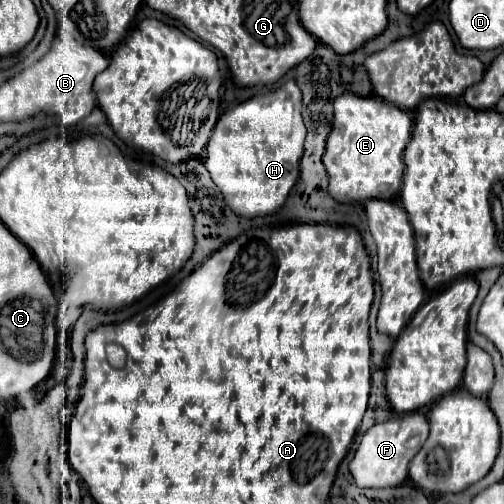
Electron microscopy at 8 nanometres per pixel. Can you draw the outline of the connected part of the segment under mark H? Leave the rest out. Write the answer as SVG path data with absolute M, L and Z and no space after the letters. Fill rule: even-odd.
M287 81L279 89L243 101L221 115L219 125L215 125L215 137L207 145L205 167L237 215L247 219L273 215L283 207L291 187L299 179L305 135L301 89L295 81Z

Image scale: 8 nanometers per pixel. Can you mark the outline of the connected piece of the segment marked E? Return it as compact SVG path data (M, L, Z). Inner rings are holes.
M345 93L335 99L333 129L327 139L323 165L329 173L329 193L339 203L363 203L367 199L393 199L401 189L401 175L405 171L403 151L411 139L411 117L407 111L401 111L395 105L379 101L379 97L355 97Z

